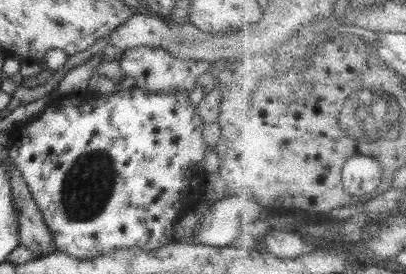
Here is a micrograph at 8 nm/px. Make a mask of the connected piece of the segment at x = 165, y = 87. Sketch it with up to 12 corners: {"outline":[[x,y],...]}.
{"outline":[[152,47],[125,50],[119,64],[136,86],[187,91],[214,66]]}

